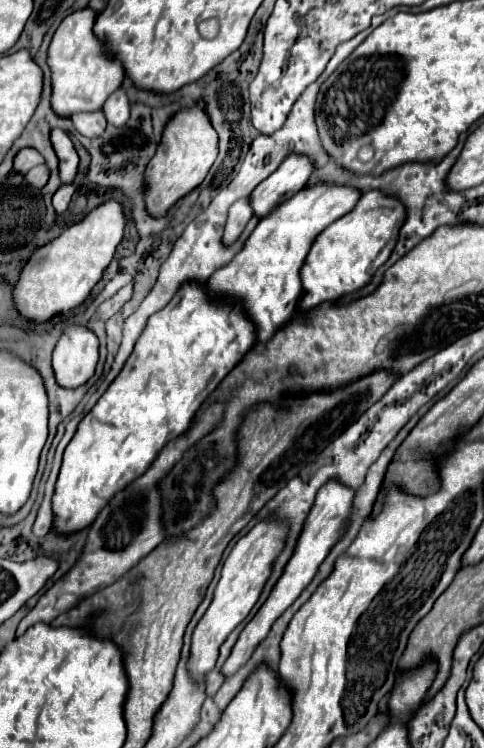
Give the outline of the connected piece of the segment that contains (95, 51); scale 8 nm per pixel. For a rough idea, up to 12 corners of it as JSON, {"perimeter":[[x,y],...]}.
{"perimeter":[[94,9],[60,23],[48,49],[52,109],[102,109],[124,67],[94,35]]}

